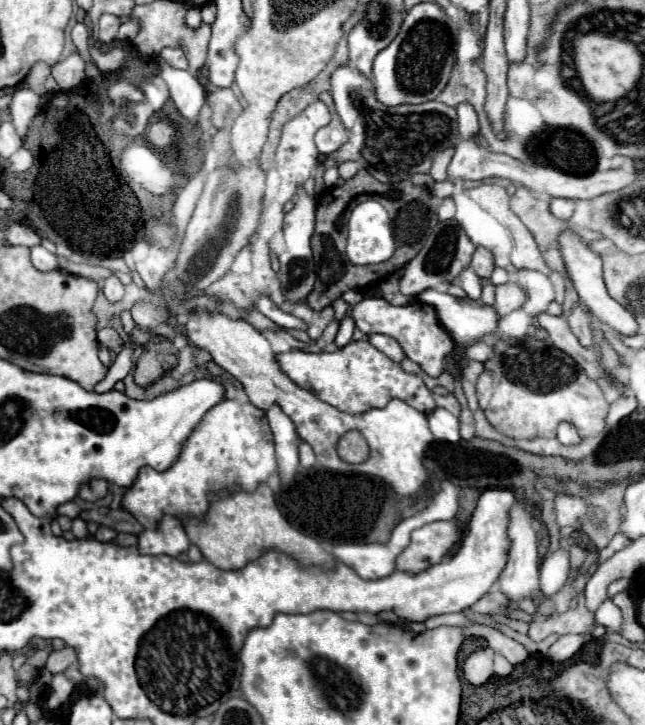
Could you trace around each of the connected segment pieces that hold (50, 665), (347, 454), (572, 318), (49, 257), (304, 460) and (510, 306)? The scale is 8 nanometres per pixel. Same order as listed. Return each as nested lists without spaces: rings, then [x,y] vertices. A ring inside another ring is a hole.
[[[63,647],[59,651],[53,651],[47,659],[47,669],[55,675],[55,673],[63,673],[69,665],[77,663],[77,651],[73,647]]]
[[[355,431],[355,435],[343,435],[337,443],[337,455],[345,463],[363,463],[369,457],[367,441],[359,431]]]
[[[575,303],[569,317],[569,327],[575,333],[575,337],[585,345],[585,347],[593,347],[593,333],[591,333],[591,319],[589,313],[581,307],[581,303]]]
[[[37,245],[37,247],[31,247],[31,261],[33,265],[39,269],[39,271],[53,271],[59,267],[57,263],[57,255],[49,253],[45,247]]]
[[[301,443],[299,455],[301,455],[301,465],[305,469],[313,469],[315,467],[315,453],[313,453],[313,449],[307,443]]]
[[[505,283],[495,289],[495,311],[499,317],[505,317],[507,313],[519,309],[525,301],[525,293],[515,283]]]

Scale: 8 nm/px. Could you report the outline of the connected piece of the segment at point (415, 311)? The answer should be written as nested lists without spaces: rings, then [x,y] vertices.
[[[383,299],[383,333],[397,339],[405,351],[405,355],[431,377],[437,377],[441,371],[445,371],[445,357],[453,353],[453,341],[447,335],[447,331],[437,323],[433,307],[427,307],[423,303],[409,303],[409,305],[391,305]]]

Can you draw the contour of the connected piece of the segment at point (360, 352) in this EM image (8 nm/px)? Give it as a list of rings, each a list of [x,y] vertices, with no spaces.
[[[367,341],[347,343],[335,351],[289,351],[275,355],[281,371],[301,389],[311,391],[321,401],[337,407],[345,413],[363,413],[373,407],[385,407],[389,399],[407,399],[421,413],[431,413],[437,405],[433,393],[425,387],[419,375],[407,373],[399,363],[393,363],[387,355],[377,351]]]

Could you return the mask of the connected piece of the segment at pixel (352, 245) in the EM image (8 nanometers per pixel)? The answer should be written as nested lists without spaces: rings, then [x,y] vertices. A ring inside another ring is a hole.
[[[377,201],[359,203],[349,219],[349,259],[355,265],[386,261],[395,252],[391,220]]]

